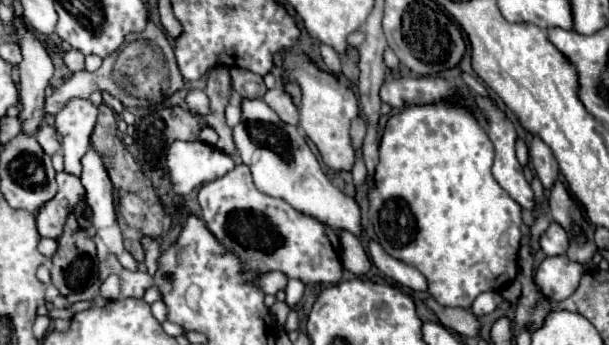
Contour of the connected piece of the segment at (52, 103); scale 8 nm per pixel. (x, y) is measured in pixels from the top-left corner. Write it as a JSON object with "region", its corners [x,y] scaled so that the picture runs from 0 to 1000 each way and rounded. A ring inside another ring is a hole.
{"region":[[[179,157],[166,197],[156,203],[156,209],[143,209],[143,203],[130,203],[123,209],[117,226],[110,226],[97,261],[90,261],[80,284],[77,284],[77,301],[74,301],[74,319],[77,330],[94,330],[117,284],[140,284],[146,290],[146,278],[153,267],[176,267],[182,278],[189,278],[192,290],[199,290],[202,301],[212,290],[205,267],[199,267],[186,226],[182,226],[182,203],[186,203],[186,157]]]}

